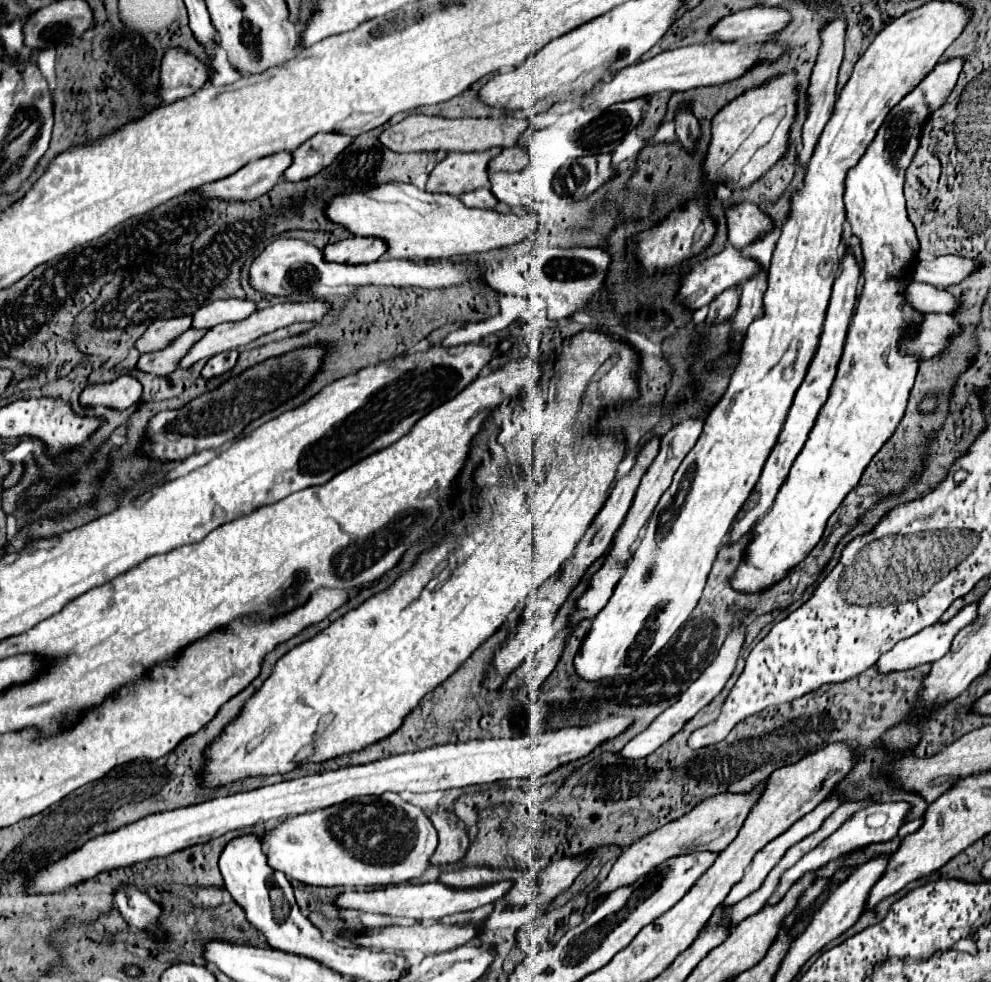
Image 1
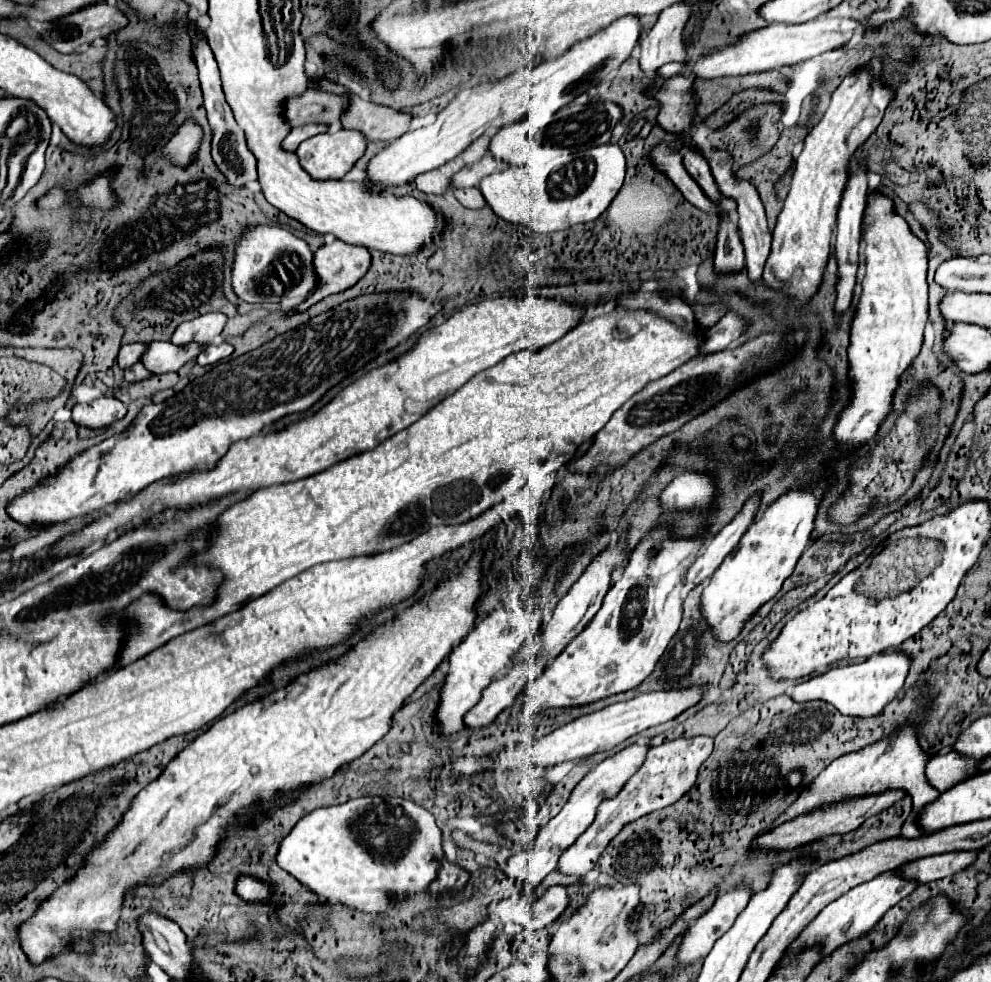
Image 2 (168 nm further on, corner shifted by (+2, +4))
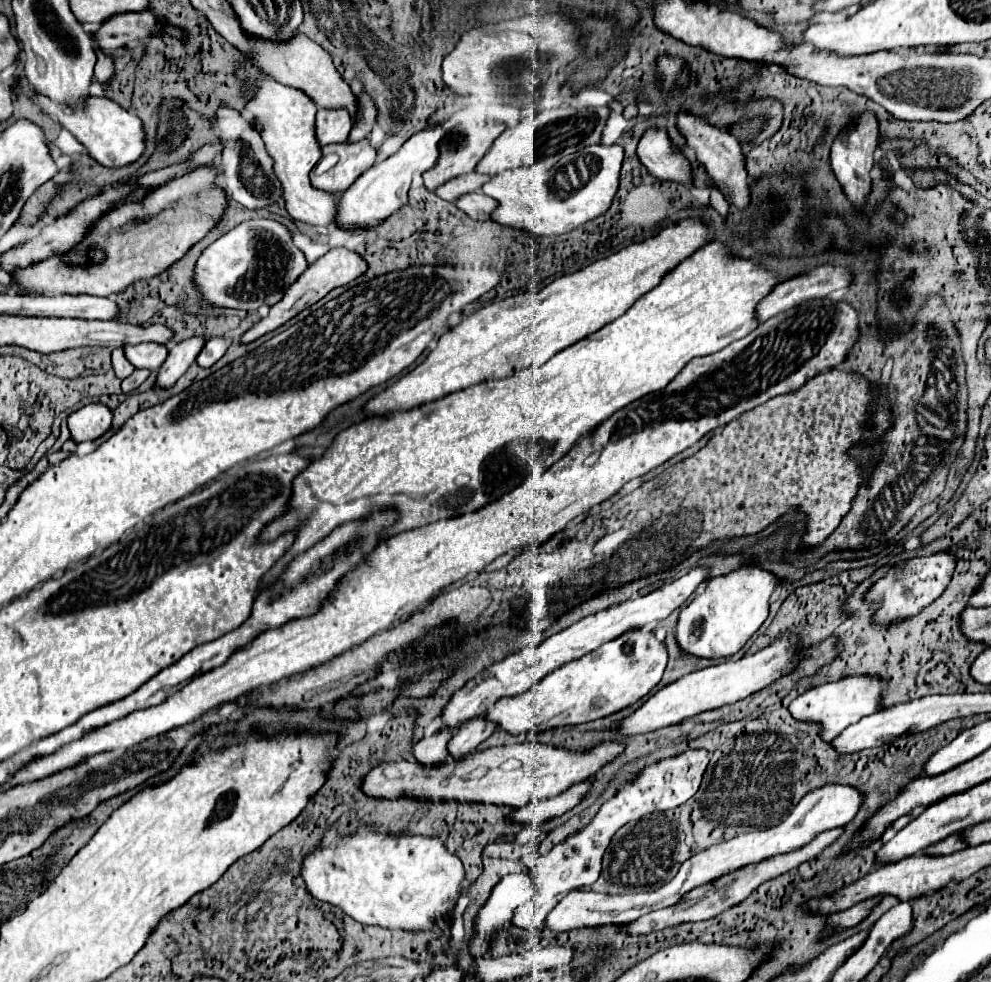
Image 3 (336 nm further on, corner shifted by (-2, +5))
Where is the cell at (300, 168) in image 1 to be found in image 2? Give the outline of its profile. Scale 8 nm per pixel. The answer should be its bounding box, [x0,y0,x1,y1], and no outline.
[297,128,367,180]

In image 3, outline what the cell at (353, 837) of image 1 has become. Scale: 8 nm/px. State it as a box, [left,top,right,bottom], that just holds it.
[303,827,465,931]

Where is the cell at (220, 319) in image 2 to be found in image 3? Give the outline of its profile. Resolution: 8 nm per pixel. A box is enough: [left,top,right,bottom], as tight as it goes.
[155,337,205,389]

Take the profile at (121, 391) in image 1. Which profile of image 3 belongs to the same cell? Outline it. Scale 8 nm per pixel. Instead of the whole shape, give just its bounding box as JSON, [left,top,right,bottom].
[67,403,111,443]

